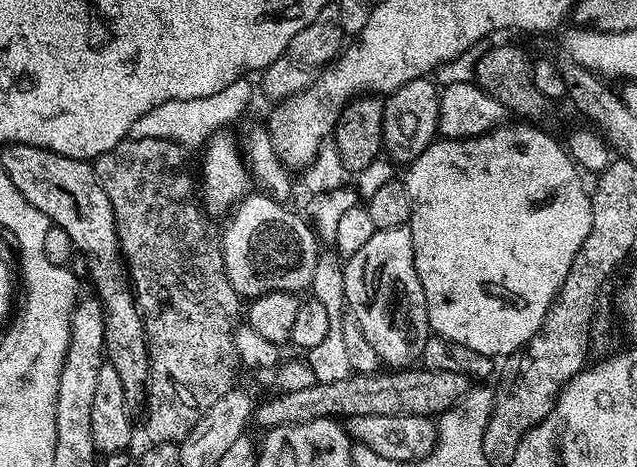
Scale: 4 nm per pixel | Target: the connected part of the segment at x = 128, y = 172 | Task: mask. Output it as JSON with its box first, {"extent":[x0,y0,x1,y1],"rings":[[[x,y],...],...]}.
{"extent":[94,139,242,445],"rings":[[[127,139],[118,142],[110,151],[106,151],[101,157],[95,158],[94,168],[96,178],[102,183],[102,191],[106,191],[106,199],[110,199],[110,207],[114,211],[114,223],[118,233],[120,254],[124,257],[124,267],[128,270],[128,280],[132,282],[132,291],[136,295],[136,303],[140,306],[140,315],[144,319],[144,337],[148,341],[148,384],[142,402],[144,409],[144,433],[153,445],[167,445],[179,443],[185,435],[226,395],[226,391],[234,388],[232,381],[236,377],[236,338],[234,336],[234,324],[228,318],[228,305],[241,304],[242,298],[236,294],[230,279],[226,275],[226,267],[220,250],[220,238],[217,230],[212,230],[209,214],[206,212],[201,198],[198,196],[198,185],[192,182],[192,173],[188,170],[184,146],[174,143],[170,139]]]}

